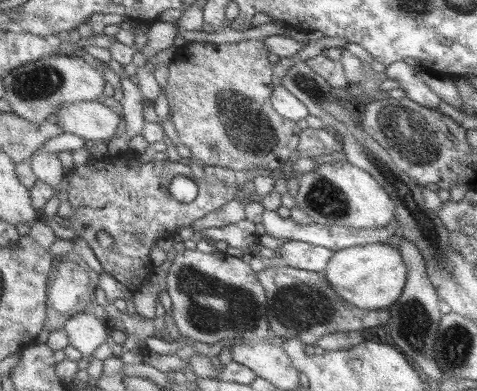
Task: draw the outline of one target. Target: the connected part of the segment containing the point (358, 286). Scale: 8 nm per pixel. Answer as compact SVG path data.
M377 243L338 250L322 276L350 305L364 311L378 311L388 310L392 303L398 301L408 280L408 269L398 248Z

